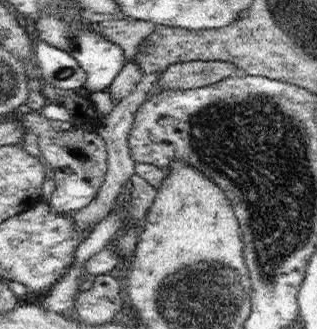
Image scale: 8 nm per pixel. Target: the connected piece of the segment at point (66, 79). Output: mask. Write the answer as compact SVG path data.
M33 37L34 59L45 83L65 90L77 90L86 82L85 70L70 55L39 38Z

